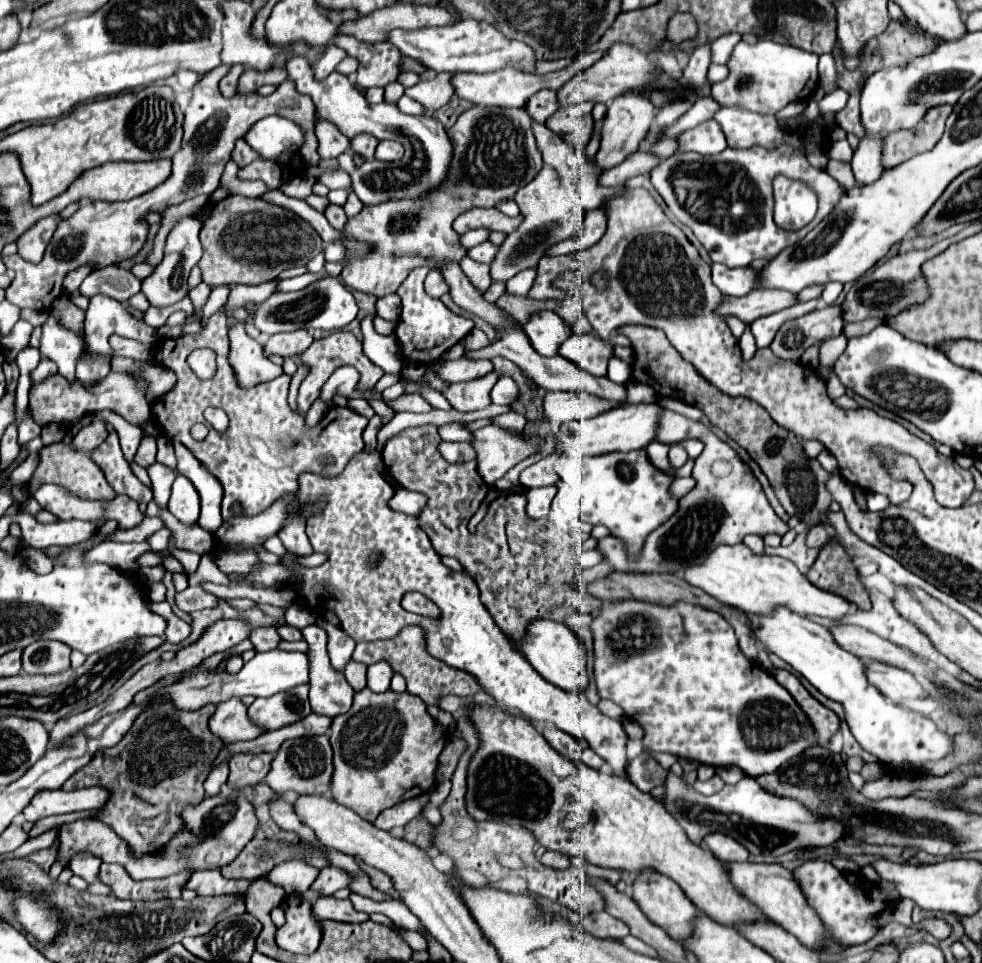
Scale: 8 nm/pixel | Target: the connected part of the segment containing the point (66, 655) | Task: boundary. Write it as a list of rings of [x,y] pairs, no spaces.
[[[38,641],[22,651],[22,671],[28,675],[54,675],[70,667],[70,647],[60,641]]]

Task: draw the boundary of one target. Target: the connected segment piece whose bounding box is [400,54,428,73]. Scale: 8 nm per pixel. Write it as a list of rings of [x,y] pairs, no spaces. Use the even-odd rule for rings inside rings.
[[[404,54],[401,56],[400,66],[402,71],[405,72],[416,71],[416,73],[426,73],[426,71],[428,71],[424,65],[419,64],[417,61]]]

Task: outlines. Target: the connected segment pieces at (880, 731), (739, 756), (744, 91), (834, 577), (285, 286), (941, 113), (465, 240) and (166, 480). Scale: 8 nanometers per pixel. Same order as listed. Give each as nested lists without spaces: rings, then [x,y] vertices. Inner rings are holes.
[[[774,607],[770,613],[762,615],[748,615],[748,621],[752,635],[760,645],[766,647],[766,651],[790,663],[822,695],[844,705],[846,723],[856,741],[890,769],[896,769],[904,761],[922,763],[924,759],[944,757],[952,751],[950,737],[942,733],[930,719],[884,699],[884,695],[880,695],[880,691],[868,683],[862,659],[842,651],[826,627],[788,611],[788,607]]]
[[[636,599],[606,601],[600,605],[598,615],[592,617],[590,631],[594,637],[594,683],[596,683],[598,695],[600,695],[600,699],[610,699],[616,705],[620,705],[628,717],[632,717],[634,721],[638,721],[642,725],[644,751],[652,751],[652,753],[664,751],[664,753],[672,753],[676,757],[690,759],[690,761],[696,761],[702,765],[712,765],[712,767],[736,765],[748,777],[760,777],[764,773],[776,771],[782,763],[790,761],[792,757],[800,755],[800,751],[808,749],[808,745],[816,743],[814,729],[812,729],[808,717],[804,715],[804,711],[794,701],[794,697],[770,673],[766,673],[758,663],[744,657],[744,653],[738,647],[738,639],[734,635],[734,629],[728,625],[728,621],[720,613],[716,613],[712,609],[704,609],[704,607],[698,607],[692,603],[684,603],[684,601],[678,601],[670,607],[658,605],[658,603],[648,603],[648,601],[636,601]]]
[[[740,41],[728,61],[730,75],[722,83],[712,85],[712,97],[722,105],[722,107],[742,107],[746,111],[756,111],[762,115],[774,115],[780,109],[784,109],[792,101],[802,101],[810,97],[816,87],[818,87],[818,55],[812,55],[808,51],[800,51],[798,47],[792,45],[780,45],[774,41],[758,41],[756,45],[748,45]]]
[[[826,543],[808,571],[808,581],[824,591],[842,595],[858,609],[868,611],[868,591],[858,581],[858,571],[852,565],[850,555],[838,543]]]
[[[306,273],[306,275],[302,275],[302,277],[284,279],[284,281],[280,281],[278,291],[298,291],[298,289],[308,287],[308,283],[320,281],[320,279],[324,279],[324,277],[328,277],[328,273]]]
[[[940,105],[928,109],[928,115],[914,129],[894,131],[884,137],[882,143],[882,165],[896,167],[912,157],[912,153],[924,153],[934,147],[944,133],[944,121],[952,113],[952,105]]]
[[[476,229],[476,231],[464,233],[464,235],[460,237],[460,243],[464,245],[464,249],[472,249],[474,245],[478,245],[478,243],[482,243],[482,241],[486,241],[486,239],[488,239],[488,231]]]
[[[154,463],[152,467],[148,467],[150,479],[152,479],[152,491],[160,493],[160,503],[162,507],[168,505],[168,487],[172,485],[172,479],[176,479],[176,473],[160,463]]]

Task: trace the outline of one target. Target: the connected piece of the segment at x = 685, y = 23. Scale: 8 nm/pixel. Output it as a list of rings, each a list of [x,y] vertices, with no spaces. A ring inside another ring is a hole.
[[[678,13],[678,15],[672,17],[672,21],[670,21],[670,25],[668,25],[668,37],[670,37],[674,43],[692,39],[694,35],[696,35],[696,23],[694,23],[692,15],[688,15],[688,13]]]

